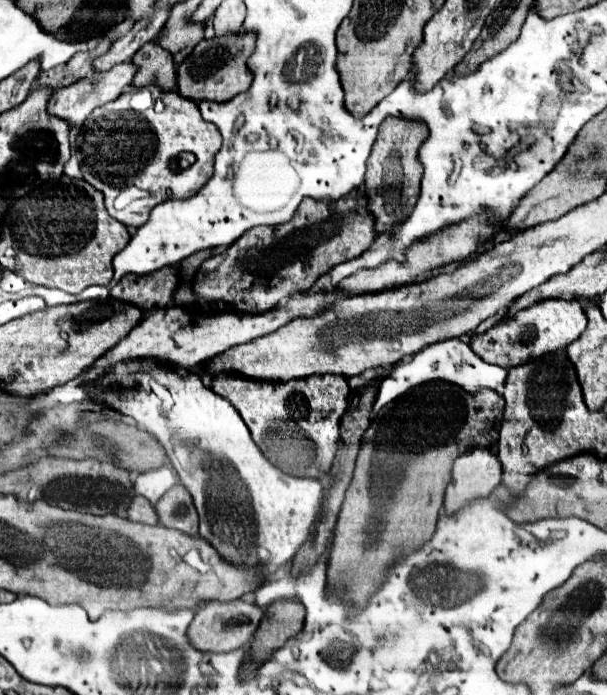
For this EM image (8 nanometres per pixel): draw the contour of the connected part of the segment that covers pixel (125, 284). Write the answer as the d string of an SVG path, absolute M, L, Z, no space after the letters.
M163 267L163 271L155 271L151 275L125 275L111 289L111 297L151 311L155 307L165 307L173 299L177 285L179 269Z

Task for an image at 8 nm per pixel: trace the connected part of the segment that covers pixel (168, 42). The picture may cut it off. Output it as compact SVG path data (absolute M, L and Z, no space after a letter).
M179 3L173 5L171 15L163 27L163 31L157 37L157 43L163 45L163 49L173 53L175 63L179 65L193 47L203 41L205 37L205 23L193 23L187 17L179 15Z

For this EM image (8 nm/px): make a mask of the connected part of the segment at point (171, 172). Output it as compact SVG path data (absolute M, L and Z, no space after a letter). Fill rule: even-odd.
M151 85L149 91L155 101L163 101L161 111L155 105L147 109L129 105L127 93L123 93L119 99L97 107L77 137L75 155L83 179L105 195L109 215L127 227L141 227L151 209L167 199L195 195L213 175L213 157L221 147L217 127L201 117L193 99L177 91L163 91L157 85ZM181 153L191 153L195 159L185 161L179 157Z

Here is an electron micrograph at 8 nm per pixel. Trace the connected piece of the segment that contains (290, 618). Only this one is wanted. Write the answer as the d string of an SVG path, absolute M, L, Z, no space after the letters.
M275 601L267 607L255 639L249 645L251 659L261 663L261 659L279 649L289 637L297 635L305 625L305 607L299 601Z

